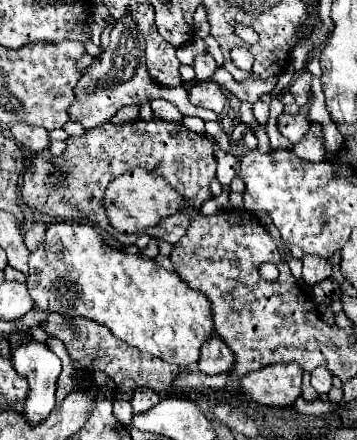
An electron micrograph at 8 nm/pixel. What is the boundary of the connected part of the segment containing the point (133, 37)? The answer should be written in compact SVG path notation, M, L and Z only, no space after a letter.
M116 21L116 27L110 33L110 47L104 49L100 57L84 71L82 79L74 87L74 103L68 109L72 121L82 123L84 129L94 129L110 121L118 109L126 105L138 105L150 99L166 99L180 109L183 116L200 117L202 121L216 121L218 115L210 113L210 109L190 105L188 91L184 87L178 89L158 89L158 85L150 85L150 77L146 77L146 61L142 61L142 37L138 37L138 29L130 25L130 21Z

